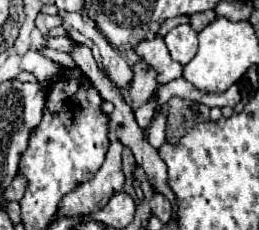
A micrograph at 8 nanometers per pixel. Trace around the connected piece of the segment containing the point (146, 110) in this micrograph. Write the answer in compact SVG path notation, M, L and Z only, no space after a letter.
M155 89L155 93L153 93L153 97L149 97L149 101L145 101L145 103L135 111L135 117L137 117L137 123L139 123L141 129L147 129L147 127L151 125L151 117L153 117L153 113L155 113L153 103L157 105L157 89Z

